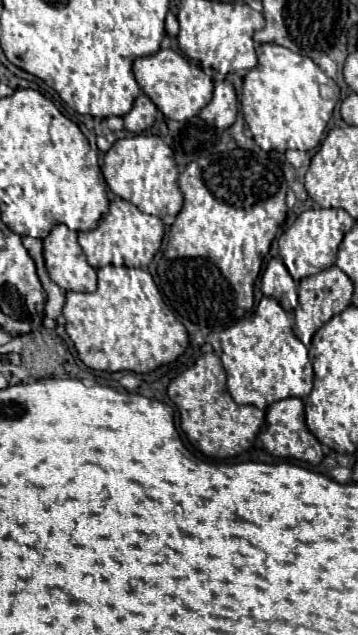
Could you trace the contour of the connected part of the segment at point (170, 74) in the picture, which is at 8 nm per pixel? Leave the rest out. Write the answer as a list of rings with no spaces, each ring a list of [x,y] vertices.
[[[158,50],[156,54],[138,58],[134,60],[132,70],[144,94],[150,96],[156,108],[170,120],[188,120],[196,116],[210,102],[214,90],[212,78],[208,78],[198,64],[194,64],[192,60],[174,50]]]

